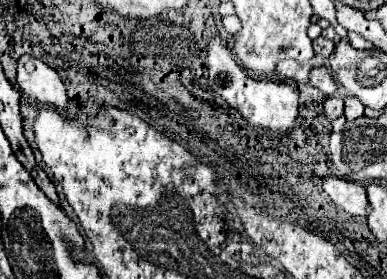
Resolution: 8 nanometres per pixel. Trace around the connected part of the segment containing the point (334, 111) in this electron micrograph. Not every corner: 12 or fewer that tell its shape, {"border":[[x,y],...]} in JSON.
{"border":[[340,96],[324,100],[324,114],[330,122],[342,116],[344,102]]}

